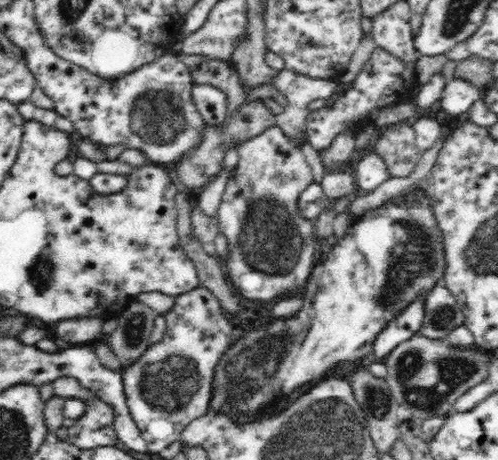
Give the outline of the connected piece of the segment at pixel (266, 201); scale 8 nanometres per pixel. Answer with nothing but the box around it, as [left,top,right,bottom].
[216,125,318,304]

